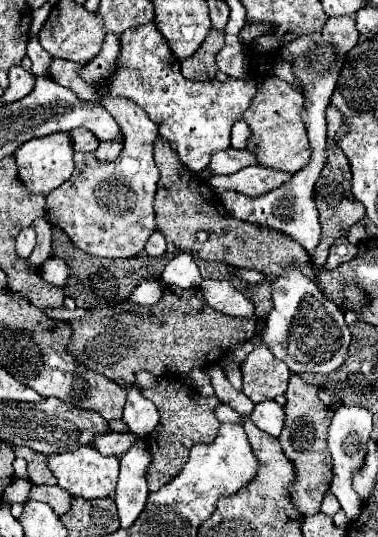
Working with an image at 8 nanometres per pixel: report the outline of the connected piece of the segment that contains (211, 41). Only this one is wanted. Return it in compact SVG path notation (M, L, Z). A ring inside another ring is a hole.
M210 30L208 38L200 46L200 50L192 58L186 58L180 62L182 74L188 80L200 80L200 82L214 80L216 72L218 72L214 58L222 48L224 48L224 34L218 30Z

